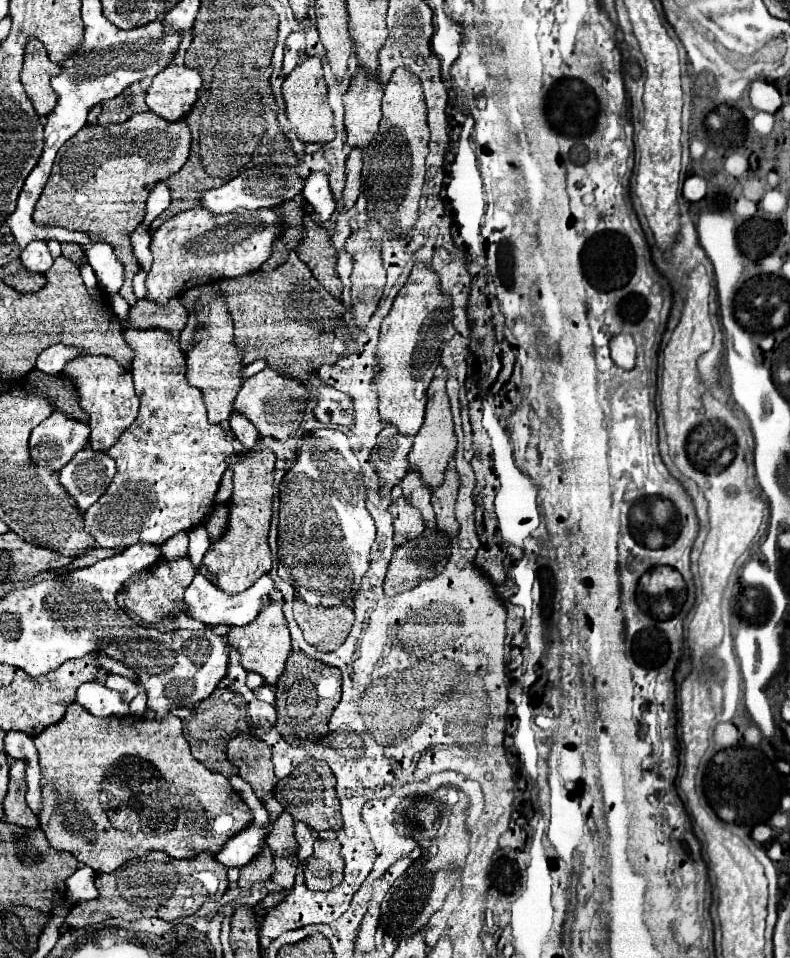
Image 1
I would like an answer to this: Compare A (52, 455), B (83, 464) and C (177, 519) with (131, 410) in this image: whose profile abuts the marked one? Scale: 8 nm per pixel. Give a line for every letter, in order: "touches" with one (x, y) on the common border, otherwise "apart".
A: touches (89, 433)
B: touches (95, 449)
C: touches (137, 410)

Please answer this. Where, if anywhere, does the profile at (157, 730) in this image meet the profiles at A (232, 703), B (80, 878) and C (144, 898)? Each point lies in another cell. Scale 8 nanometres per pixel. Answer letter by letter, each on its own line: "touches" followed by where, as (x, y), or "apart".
A: touches (195, 757)
B: touches (92, 868)
C: touches (189, 857)

